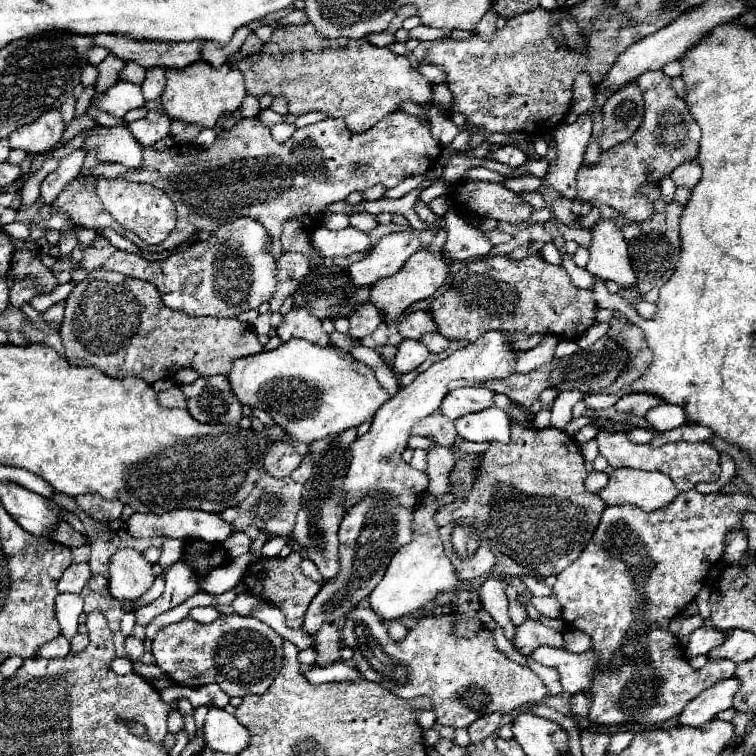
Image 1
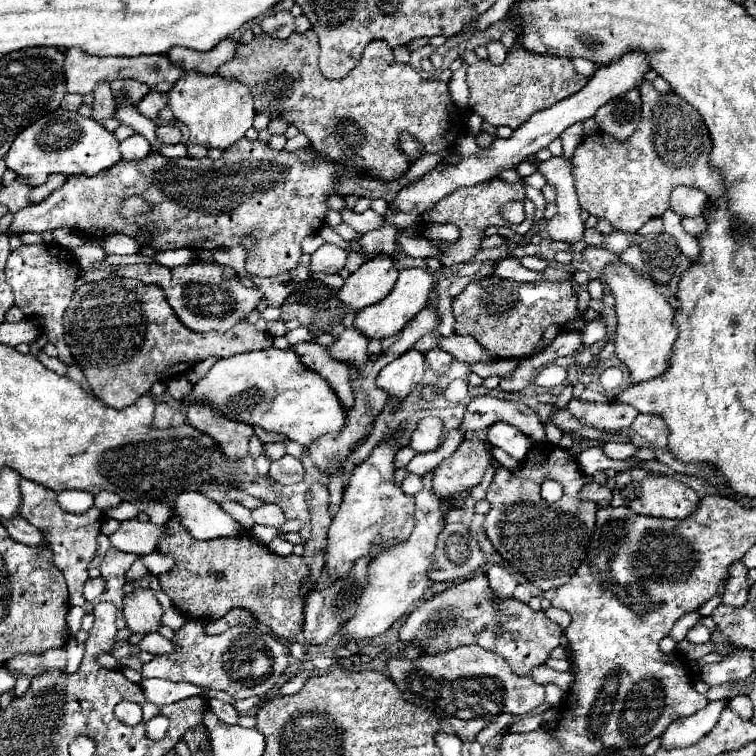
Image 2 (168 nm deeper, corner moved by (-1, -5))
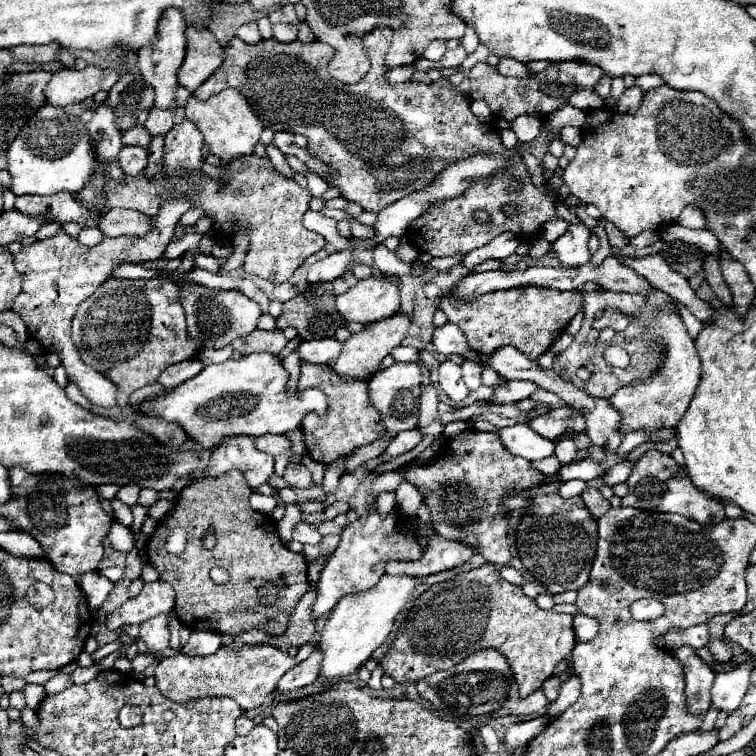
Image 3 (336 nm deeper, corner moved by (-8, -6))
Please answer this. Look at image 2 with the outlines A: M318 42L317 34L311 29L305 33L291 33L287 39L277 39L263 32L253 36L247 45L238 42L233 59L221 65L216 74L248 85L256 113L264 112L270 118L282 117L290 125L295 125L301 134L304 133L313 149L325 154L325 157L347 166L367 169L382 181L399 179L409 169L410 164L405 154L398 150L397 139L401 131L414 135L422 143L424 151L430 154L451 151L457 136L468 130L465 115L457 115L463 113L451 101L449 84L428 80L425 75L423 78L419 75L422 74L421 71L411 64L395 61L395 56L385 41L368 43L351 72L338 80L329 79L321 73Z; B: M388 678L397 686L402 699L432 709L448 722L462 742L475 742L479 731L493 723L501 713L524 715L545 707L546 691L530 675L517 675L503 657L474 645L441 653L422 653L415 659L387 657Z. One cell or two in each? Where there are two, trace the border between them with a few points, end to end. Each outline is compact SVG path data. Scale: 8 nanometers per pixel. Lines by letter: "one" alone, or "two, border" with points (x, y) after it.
A: one
B: one

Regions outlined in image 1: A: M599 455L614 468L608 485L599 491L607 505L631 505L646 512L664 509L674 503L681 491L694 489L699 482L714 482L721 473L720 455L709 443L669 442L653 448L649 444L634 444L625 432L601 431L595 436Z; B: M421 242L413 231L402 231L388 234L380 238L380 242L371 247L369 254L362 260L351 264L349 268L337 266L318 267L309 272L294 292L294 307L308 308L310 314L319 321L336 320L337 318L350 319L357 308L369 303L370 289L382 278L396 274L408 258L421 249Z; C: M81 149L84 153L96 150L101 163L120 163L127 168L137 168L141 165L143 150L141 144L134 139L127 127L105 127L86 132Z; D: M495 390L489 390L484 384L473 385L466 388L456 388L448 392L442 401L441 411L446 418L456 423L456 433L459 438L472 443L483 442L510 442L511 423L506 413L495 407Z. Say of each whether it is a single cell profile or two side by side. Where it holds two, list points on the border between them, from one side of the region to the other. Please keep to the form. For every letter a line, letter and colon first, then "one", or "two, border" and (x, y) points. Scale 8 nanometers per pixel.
A: two, border (614, 469), (628, 466), (647, 471), (661, 471), (671, 479), (680, 491)
B: two, border (347, 269), (346, 273), (355, 285), (370, 288)
C: one
D: two, border (494, 407), (467, 413), (454, 420)

